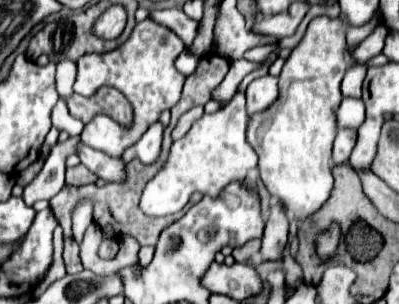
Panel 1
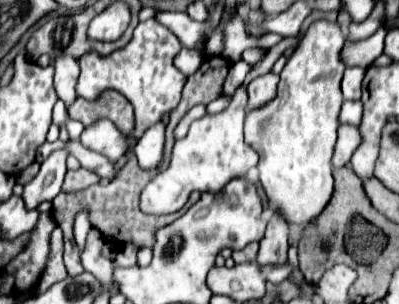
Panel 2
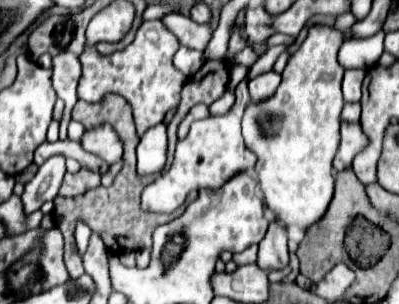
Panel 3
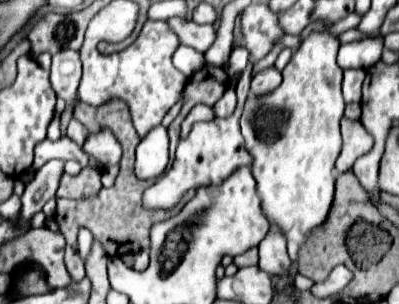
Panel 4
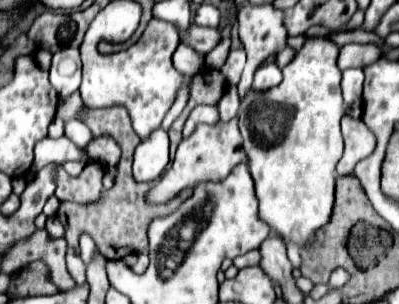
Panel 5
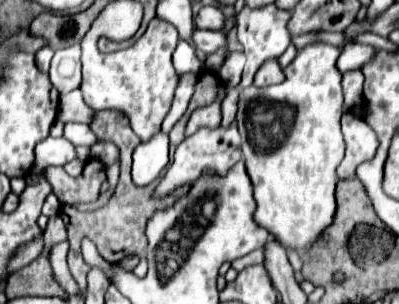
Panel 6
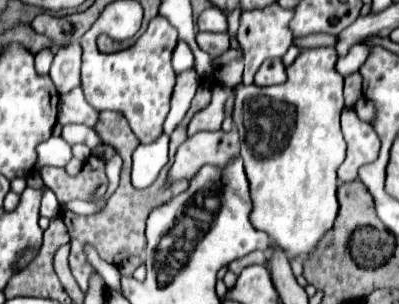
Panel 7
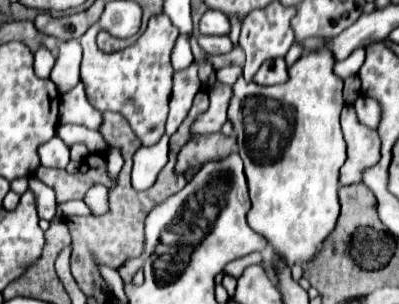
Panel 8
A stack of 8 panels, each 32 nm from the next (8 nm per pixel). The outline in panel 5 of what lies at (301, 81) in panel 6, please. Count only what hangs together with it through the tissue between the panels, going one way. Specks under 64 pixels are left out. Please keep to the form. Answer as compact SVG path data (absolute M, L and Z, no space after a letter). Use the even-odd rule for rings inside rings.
M310 36L284 68L280 86L266 92L248 90L248 96L240 104L240 132L244 136L244 150L248 152L248 166L260 200L260 218L284 240L290 238L292 230L298 230L304 242L312 240L314 232L328 224L332 214L336 164L344 148L340 118L346 112L340 92L342 72L336 66L336 58L338 46L328 36Z

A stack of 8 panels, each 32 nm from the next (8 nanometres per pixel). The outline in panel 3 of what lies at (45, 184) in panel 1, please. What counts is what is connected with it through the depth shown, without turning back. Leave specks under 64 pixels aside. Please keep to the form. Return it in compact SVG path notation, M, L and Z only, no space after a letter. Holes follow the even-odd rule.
M56 154L50 156L38 170L38 174L24 186L24 194L22 194L22 202L24 202L24 210L34 212L40 210L40 206L48 200L54 200L60 186L62 186L62 178L66 174L66 164L64 164L64 156Z

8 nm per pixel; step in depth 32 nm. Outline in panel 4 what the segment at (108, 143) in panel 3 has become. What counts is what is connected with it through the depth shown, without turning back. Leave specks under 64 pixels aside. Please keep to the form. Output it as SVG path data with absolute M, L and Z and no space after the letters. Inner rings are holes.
M103 129L97 134L88 134L82 148L90 156L96 156L104 166L118 164L122 157L122 148L109 129ZM100 136L108 136L108 138L100 138Z

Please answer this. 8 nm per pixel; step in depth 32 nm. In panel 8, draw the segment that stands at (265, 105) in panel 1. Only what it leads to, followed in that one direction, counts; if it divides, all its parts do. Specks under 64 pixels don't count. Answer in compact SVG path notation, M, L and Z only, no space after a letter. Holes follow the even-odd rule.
M270 58L266 60L260 70L256 72L254 76L254 82L256 84L262 84L262 86L272 86L272 84L282 84L288 80L288 66L284 64L284 58L276 60L276 58Z

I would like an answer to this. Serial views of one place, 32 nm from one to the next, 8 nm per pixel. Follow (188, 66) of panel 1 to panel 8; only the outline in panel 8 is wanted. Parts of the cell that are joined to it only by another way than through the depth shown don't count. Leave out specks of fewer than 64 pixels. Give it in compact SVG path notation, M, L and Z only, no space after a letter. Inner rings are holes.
M180 36L176 40L174 50L172 50L172 66L174 66L174 70L184 70L192 62L194 62L194 56L192 56L192 50L190 50L190 42L188 42L186 36Z

